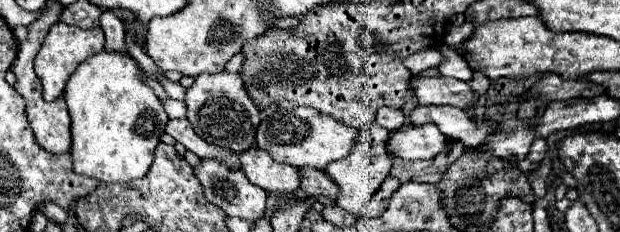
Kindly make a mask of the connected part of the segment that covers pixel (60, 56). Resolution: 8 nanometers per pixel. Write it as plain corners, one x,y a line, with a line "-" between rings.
63,22
53,24
49,34
43,40
43,46
41,46
39,54
35,56
35,74
39,76
39,80
43,84
43,100
51,102
51,100
59,98
65,90
65,82
77,70
77,66
87,56
93,56
93,54
101,52
103,44
105,44
105,34
103,34
101,28
81,30
77,26
69,26
69,24
63,24

